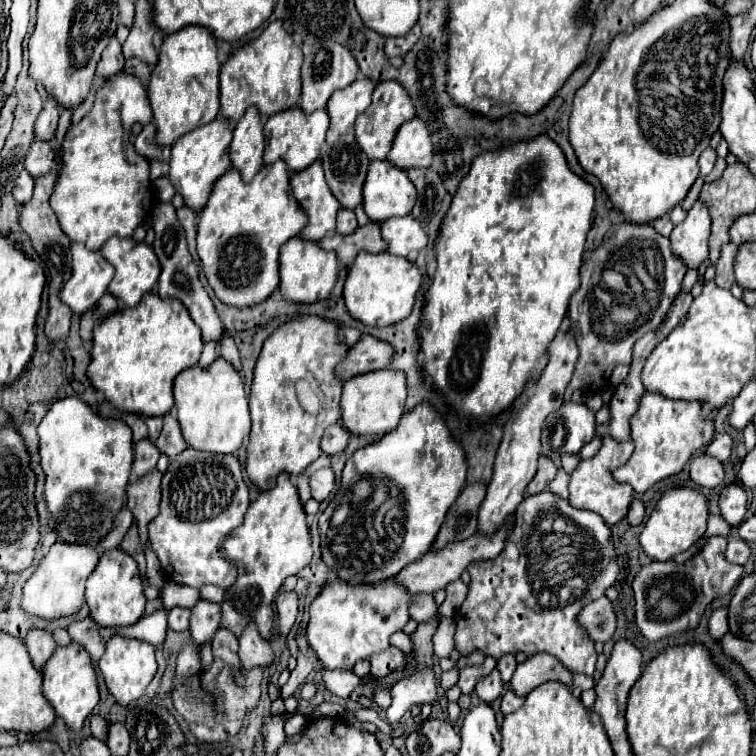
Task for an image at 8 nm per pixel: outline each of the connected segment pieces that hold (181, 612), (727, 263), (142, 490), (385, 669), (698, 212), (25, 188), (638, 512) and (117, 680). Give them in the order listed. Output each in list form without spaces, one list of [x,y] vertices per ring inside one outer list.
[[[175,607],[169,611],[169,627],[173,631],[185,631],[189,627],[189,609],[181,609],[181,607]]]
[[[731,241],[721,247],[721,257],[713,265],[715,267],[715,283],[719,287],[731,289],[731,285],[735,283],[735,275],[733,275],[733,257],[735,257],[735,251],[737,251],[737,245],[733,245]]]
[[[155,471],[151,479],[137,479],[127,487],[127,509],[133,513],[133,519],[139,527],[141,543],[147,547],[147,525],[149,521],[159,513],[159,501],[161,501],[161,473]]]
[[[387,647],[383,653],[371,657],[371,675],[385,677],[403,665],[405,665],[405,655],[397,647]]]
[[[695,203],[681,225],[675,225],[671,233],[671,251],[687,267],[699,269],[707,259],[707,241],[711,233],[711,217],[705,203]]]
[[[23,169],[19,173],[19,177],[15,179],[15,187],[13,187],[13,197],[19,205],[25,203],[25,199],[29,199],[33,195],[33,177]]]
[[[633,501],[631,503],[631,509],[629,509],[629,515],[627,515],[629,525],[633,525],[633,527],[635,525],[641,525],[643,517],[645,517],[645,505],[641,501]]]
[[[113,635],[107,645],[105,645],[105,653],[99,659],[99,667],[105,679],[105,685],[109,689],[109,693],[115,697],[115,701],[125,707],[135,703],[147,689],[147,685],[151,683],[151,679],[157,673],[157,659],[155,659],[155,647],[139,641],[139,639],[129,639],[129,637],[121,637],[121,635]]]

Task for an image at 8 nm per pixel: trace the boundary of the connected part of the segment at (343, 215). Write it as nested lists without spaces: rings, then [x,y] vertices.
[[[339,209],[337,215],[337,233],[341,235],[349,235],[357,229],[357,217],[351,209]]]

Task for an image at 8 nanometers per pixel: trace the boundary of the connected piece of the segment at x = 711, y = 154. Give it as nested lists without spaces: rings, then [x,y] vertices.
[[[711,147],[701,153],[701,157],[699,157],[701,177],[705,177],[707,173],[711,173],[711,169],[713,169],[713,165],[715,165],[715,157],[717,157],[717,153],[715,153],[715,149],[711,149]]]

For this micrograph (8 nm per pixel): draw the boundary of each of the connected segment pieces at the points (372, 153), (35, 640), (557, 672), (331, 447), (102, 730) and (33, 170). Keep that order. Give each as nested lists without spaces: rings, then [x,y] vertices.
[[[395,81],[379,83],[373,91],[371,107],[355,123],[355,137],[357,137],[359,147],[365,151],[365,155],[371,161],[373,159],[383,161],[391,149],[391,141],[393,141],[395,133],[399,131],[399,127],[413,117],[415,117],[415,107],[413,107],[411,99],[407,99],[407,91],[403,91],[403,87],[399,87],[399,83],[395,83]]]
[[[31,631],[25,639],[25,645],[37,669],[43,669],[45,663],[51,659],[51,655],[57,649],[57,643],[53,641],[49,631]]]
[[[539,653],[535,657],[529,657],[525,663],[517,665],[517,671],[511,679],[511,689],[517,695],[527,695],[535,687],[547,683],[547,681],[559,681],[567,687],[573,685],[573,675],[567,671],[555,657],[547,653]]]
[[[339,423],[327,427],[327,431],[325,431],[323,439],[321,439],[321,449],[323,449],[323,453],[329,455],[329,457],[341,453],[341,451],[347,447],[349,437],[351,437],[351,435],[347,435],[347,429],[345,429],[343,425],[339,425]]]
[[[101,715],[91,717],[91,731],[97,739],[101,739],[101,741],[107,739],[107,727],[109,727],[109,723],[105,717],[101,717]]]
[[[33,137],[33,143],[31,143],[27,159],[25,159],[25,169],[33,177],[39,177],[39,175],[47,173],[55,163],[57,163],[57,155],[55,155],[51,143]]]

